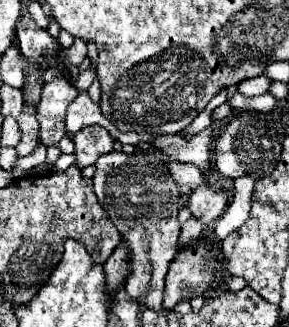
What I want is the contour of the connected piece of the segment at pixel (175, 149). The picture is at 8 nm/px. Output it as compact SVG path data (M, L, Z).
M212 123L198 135L186 139L184 133L174 133L174 135L158 135L150 145L164 155L168 155L172 161L178 163L192 163L196 165L204 175L217 177L218 173L212 171L210 165L210 155L212 155L212 145L214 139L218 139L216 125Z

